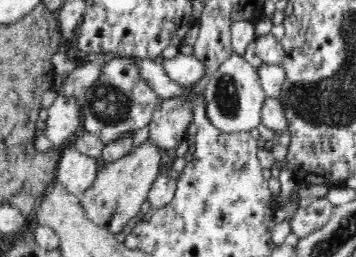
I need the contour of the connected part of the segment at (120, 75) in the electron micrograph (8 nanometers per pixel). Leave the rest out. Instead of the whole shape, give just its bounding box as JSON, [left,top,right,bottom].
[80,56,164,145]

